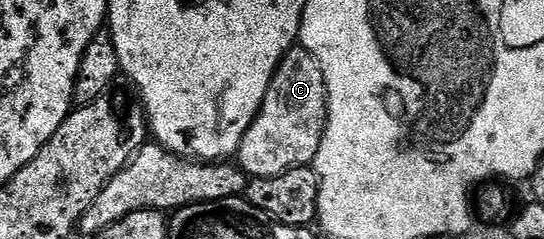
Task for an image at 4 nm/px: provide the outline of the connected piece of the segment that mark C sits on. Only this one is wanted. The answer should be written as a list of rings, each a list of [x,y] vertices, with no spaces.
[[[288,50],[267,88],[265,103],[247,128],[235,155],[240,169],[249,178],[270,178],[300,166],[309,166],[319,152],[329,115],[329,93],[325,77],[306,50]]]

